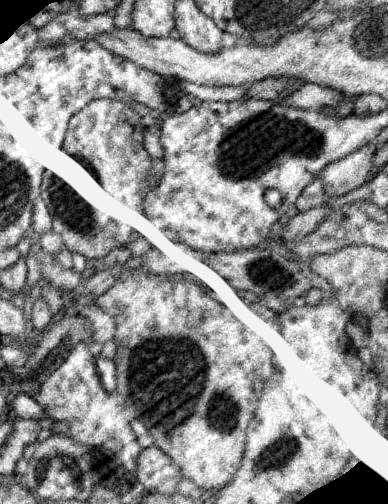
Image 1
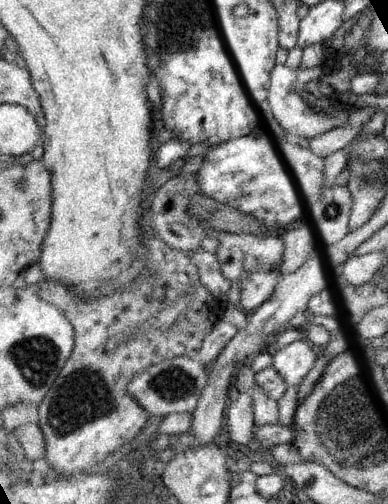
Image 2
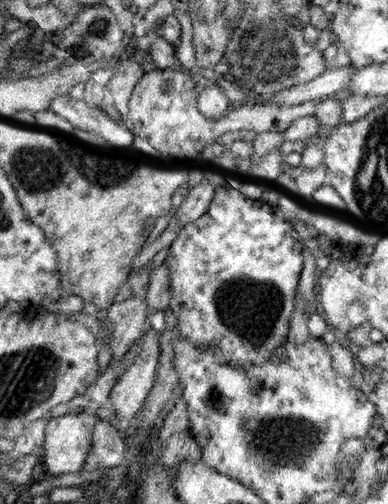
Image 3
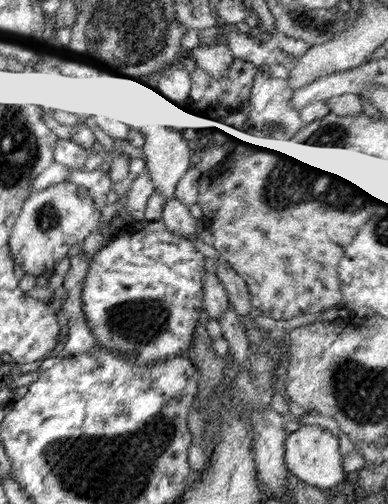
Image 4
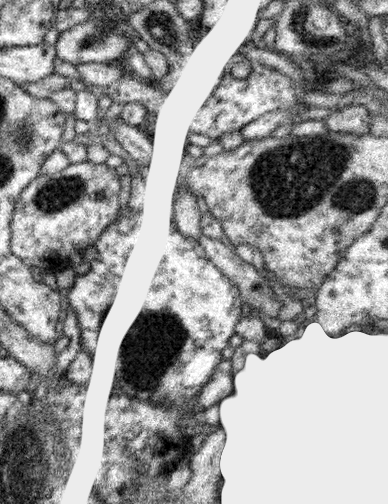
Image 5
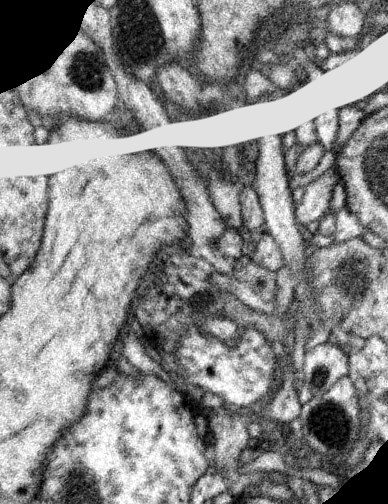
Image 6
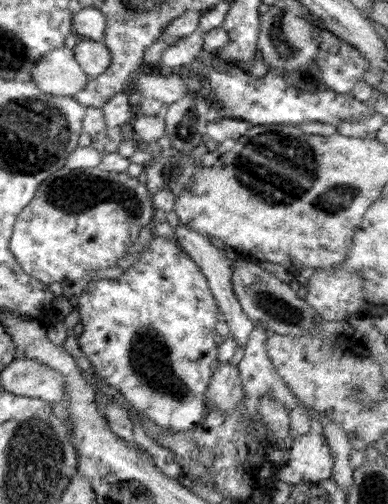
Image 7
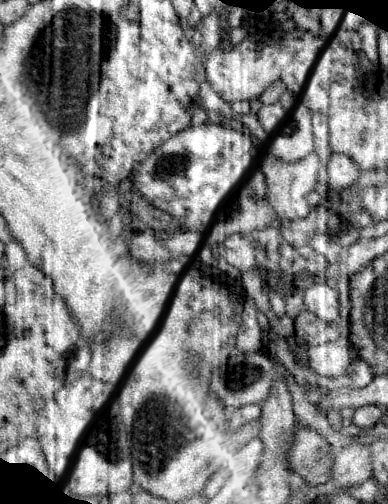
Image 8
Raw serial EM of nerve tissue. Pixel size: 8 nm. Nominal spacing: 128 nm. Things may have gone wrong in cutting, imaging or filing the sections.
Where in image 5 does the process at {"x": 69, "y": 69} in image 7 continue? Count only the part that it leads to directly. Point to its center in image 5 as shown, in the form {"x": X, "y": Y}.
{"x": 25, "y": 66}

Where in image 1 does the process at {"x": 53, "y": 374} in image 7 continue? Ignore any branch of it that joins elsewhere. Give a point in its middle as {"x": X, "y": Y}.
{"x": 199, "y": 31}

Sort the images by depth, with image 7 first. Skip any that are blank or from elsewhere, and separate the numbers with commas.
7, 1, 5, 3, 4, 8, 2, 6

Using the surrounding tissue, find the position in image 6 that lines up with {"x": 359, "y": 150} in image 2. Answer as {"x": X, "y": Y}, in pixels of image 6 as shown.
{"x": 311, "y": 438}

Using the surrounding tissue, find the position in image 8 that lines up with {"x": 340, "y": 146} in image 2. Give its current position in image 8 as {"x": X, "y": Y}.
{"x": 288, "y": 76}

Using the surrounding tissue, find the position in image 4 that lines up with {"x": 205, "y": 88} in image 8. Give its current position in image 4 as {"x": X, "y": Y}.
{"x": 51, "y": 352}

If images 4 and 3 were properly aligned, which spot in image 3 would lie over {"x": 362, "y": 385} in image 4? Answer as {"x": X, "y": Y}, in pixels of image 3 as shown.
{"x": 22, "y": 377}

